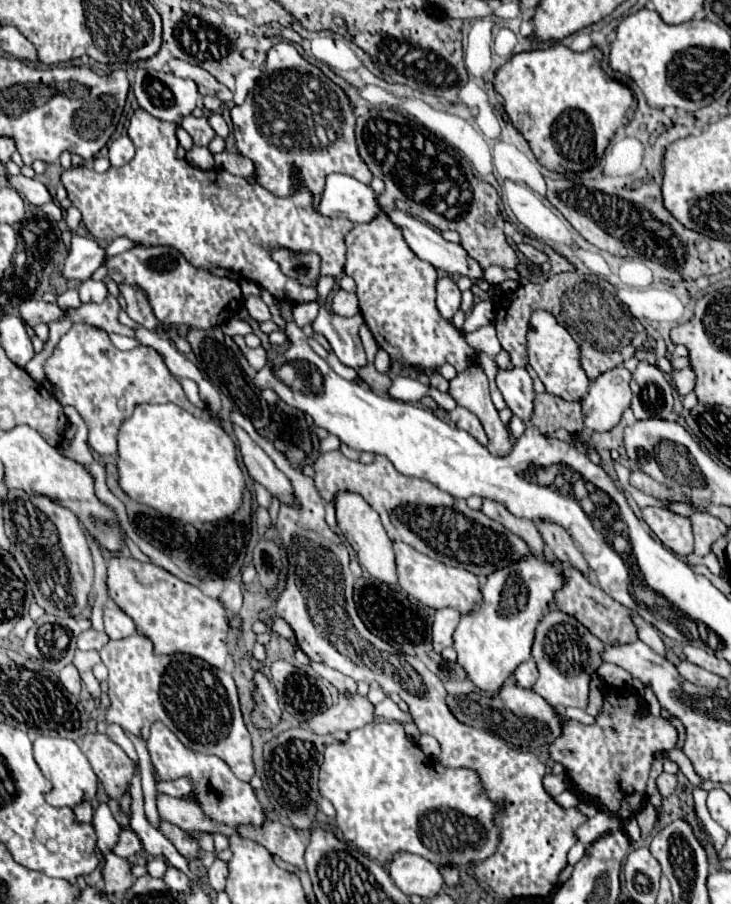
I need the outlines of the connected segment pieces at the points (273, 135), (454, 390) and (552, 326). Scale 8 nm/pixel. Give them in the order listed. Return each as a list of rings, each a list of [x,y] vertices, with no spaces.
[[[278,43],[276,47],[270,49],[262,79],[258,81],[254,91],[248,93],[244,105],[232,109],[232,123],[234,123],[234,137],[240,153],[254,161],[258,169],[256,171],[258,183],[272,193],[274,193],[274,173],[284,173],[286,167],[292,167],[292,165],[302,169],[302,183],[314,195],[316,211],[322,197],[326,175],[346,173],[362,183],[372,181],[372,173],[366,167],[366,163],[360,159],[356,149],[356,139],[354,139],[356,117],[352,113],[352,105],[346,93],[338,85],[334,85],[318,67],[302,59],[302,55],[290,43]]]
[[[468,367],[464,373],[458,373],[450,381],[448,393],[458,405],[466,407],[480,419],[480,423],[488,435],[486,449],[490,453],[494,453],[494,455],[510,453],[510,449],[512,449],[512,443],[508,439],[510,433],[506,429],[506,425],[500,421],[496,407],[492,405],[490,391],[488,391],[488,379],[480,367]]]
[[[534,311],[528,331],[528,359],[530,367],[538,373],[548,393],[562,397],[564,401],[578,401],[588,391],[588,377],[580,367],[580,353],[570,333],[556,323],[548,311]]]

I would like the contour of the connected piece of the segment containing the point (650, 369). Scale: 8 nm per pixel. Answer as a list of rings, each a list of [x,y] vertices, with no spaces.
[[[640,361],[632,375],[632,411],[636,419],[670,419],[674,409],[674,397],[672,397],[672,385],[666,381],[666,375],[656,367],[650,365],[648,361]]]

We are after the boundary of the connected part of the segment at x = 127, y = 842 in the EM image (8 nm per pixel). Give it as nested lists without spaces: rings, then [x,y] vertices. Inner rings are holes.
[[[124,829],[122,835],[120,835],[118,845],[116,845],[112,851],[114,851],[116,855],[120,855],[120,857],[132,857],[132,855],[136,855],[140,849],[142,849],[142,843],[140,843],[138,835],[136,835],[134,831],[130,831],[130,829]]]

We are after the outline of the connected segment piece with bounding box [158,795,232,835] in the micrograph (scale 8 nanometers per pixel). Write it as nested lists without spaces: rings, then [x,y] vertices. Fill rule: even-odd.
[[[158,795],[158,813],[164,821],[170,821],[184,831],[218,831],[224,835],[232,833],[232,827],[206,819],[196,803],[188,803],[170,795]]]

